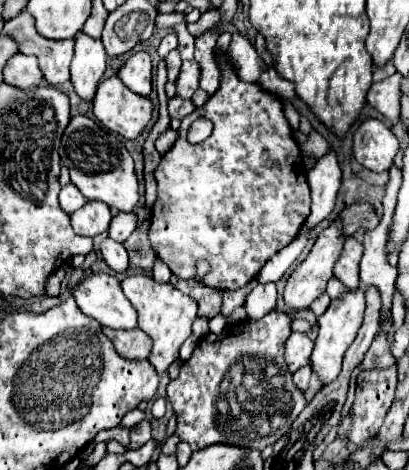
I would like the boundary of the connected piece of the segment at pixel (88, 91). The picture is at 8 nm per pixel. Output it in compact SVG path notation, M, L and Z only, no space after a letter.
M84 32L76 34L76 52L72 58L70 74L74 92L86 100L92 102L96 94L96 86L102 80L106 70L106 52L102 46L102 40L94 40L86 36Z

